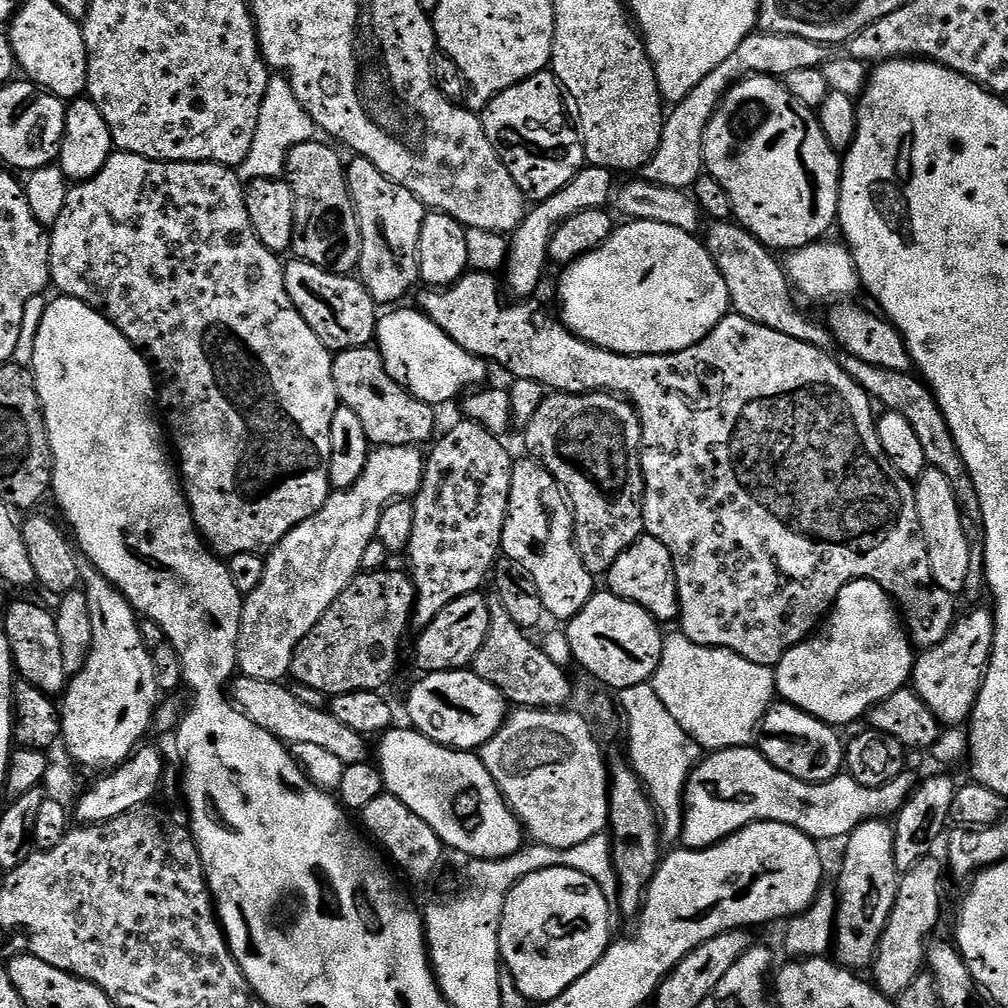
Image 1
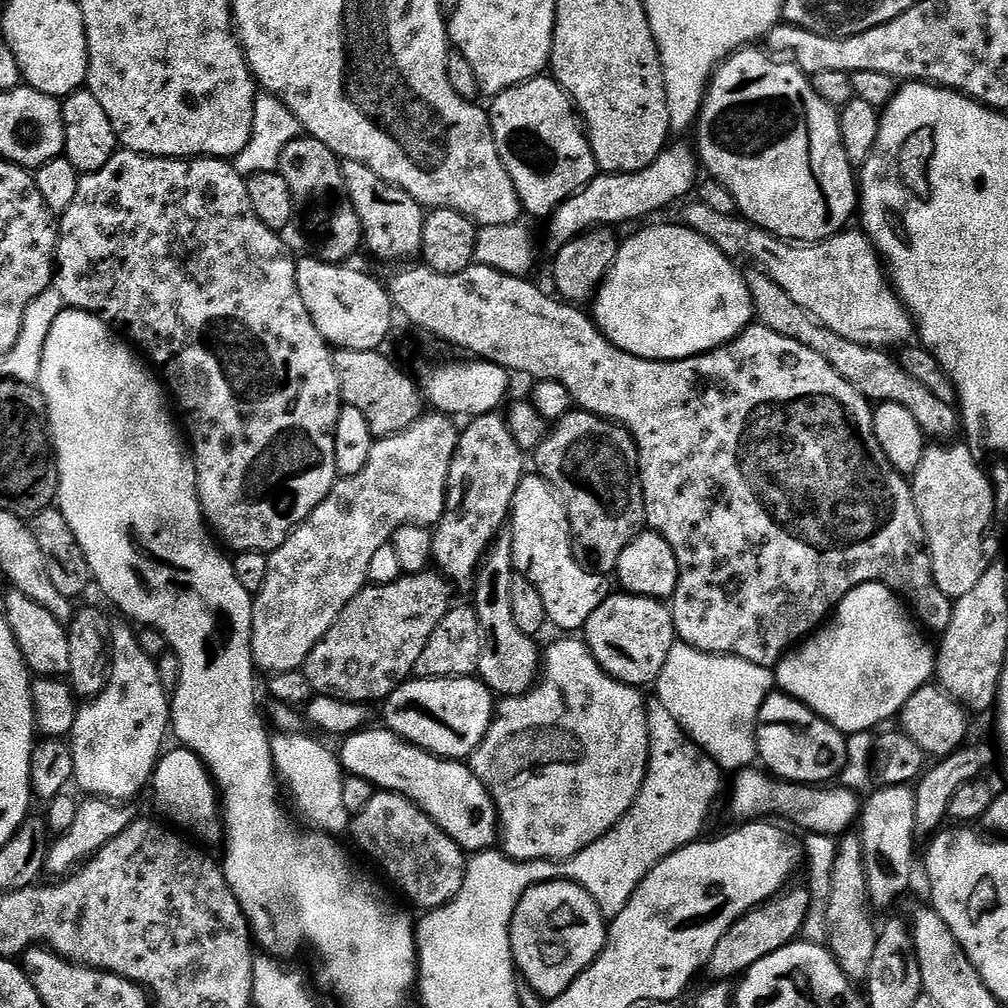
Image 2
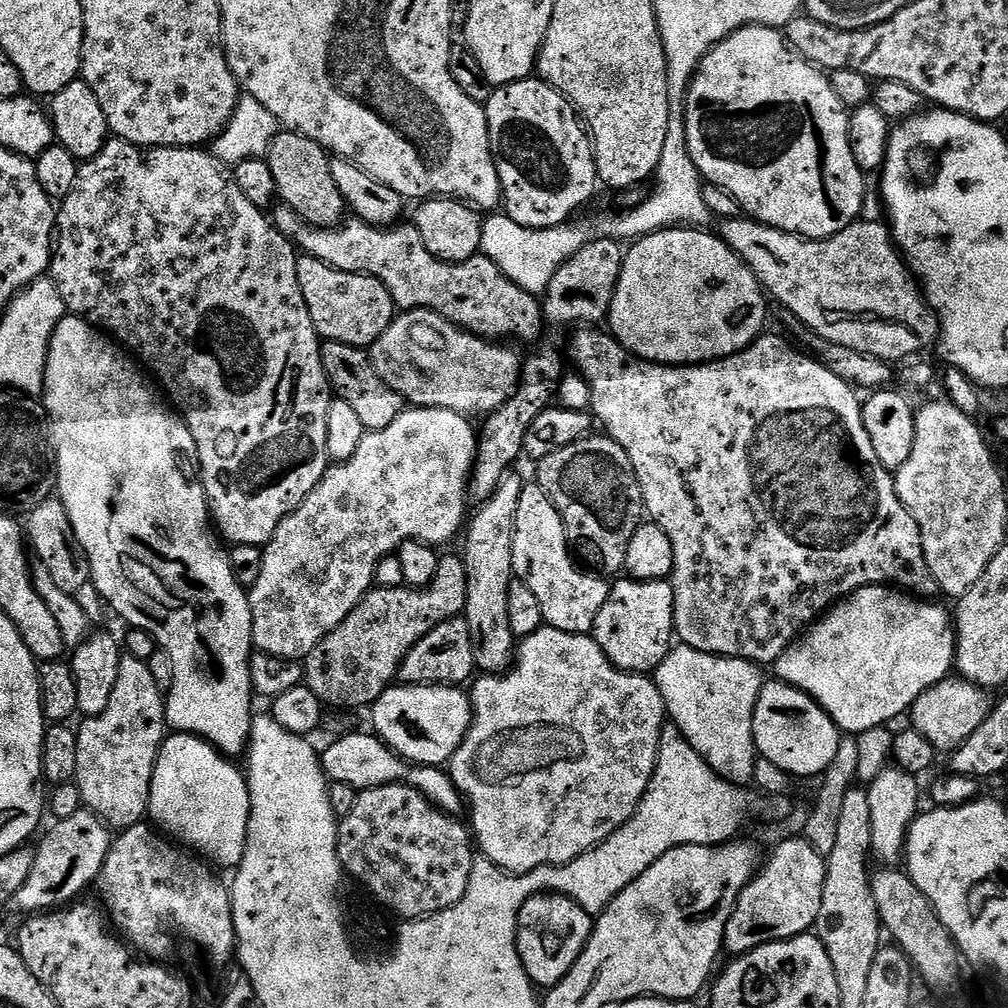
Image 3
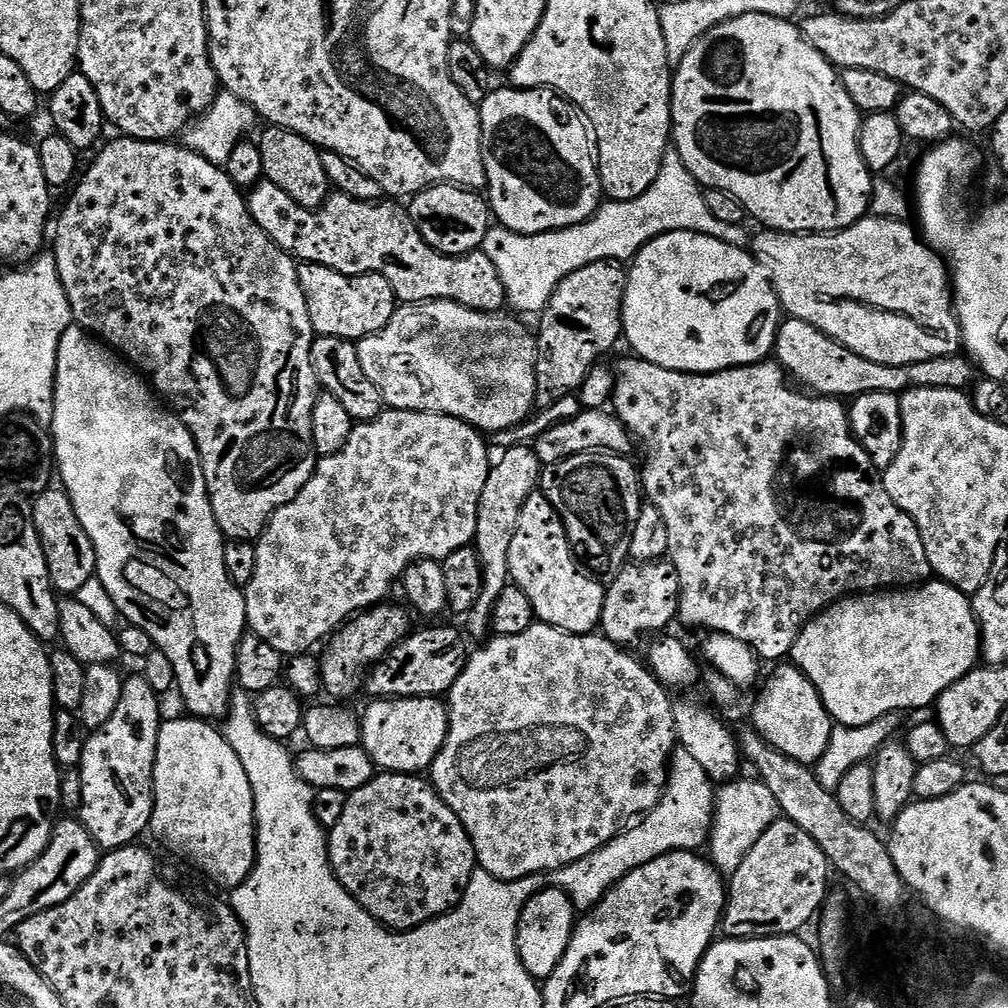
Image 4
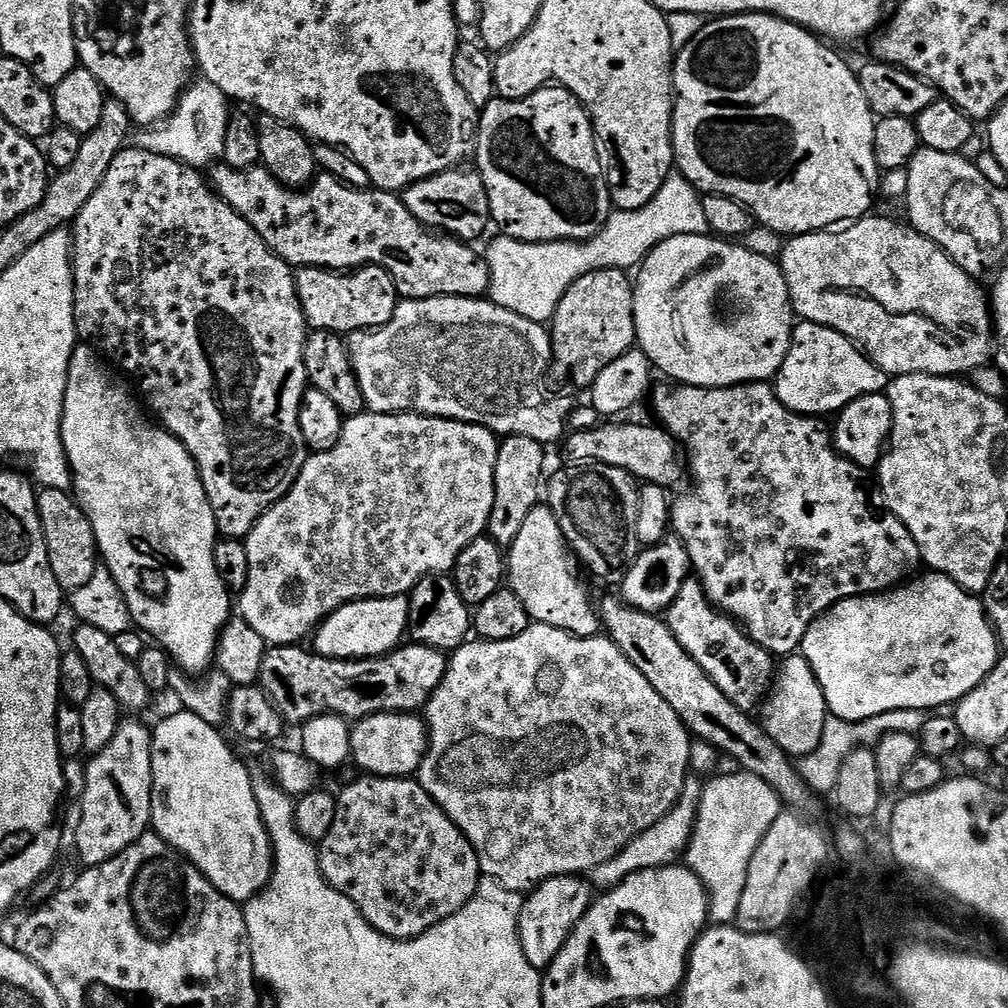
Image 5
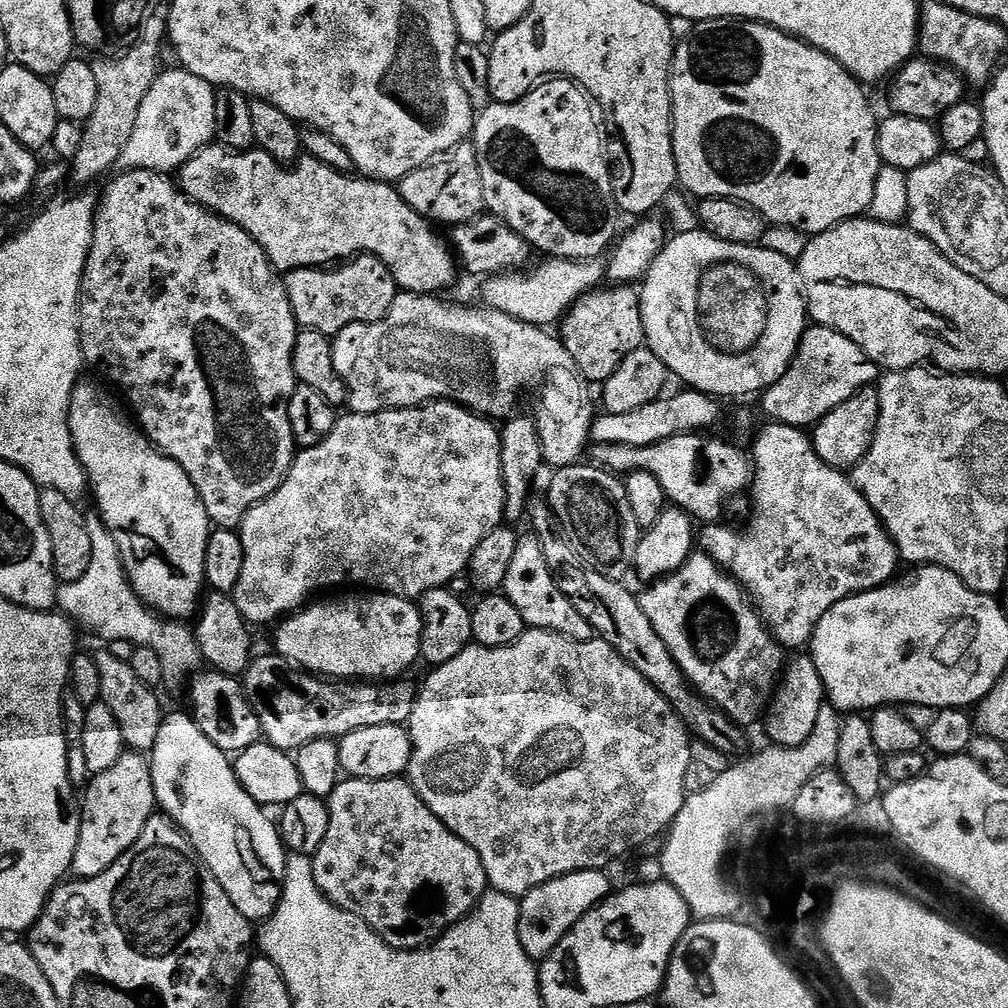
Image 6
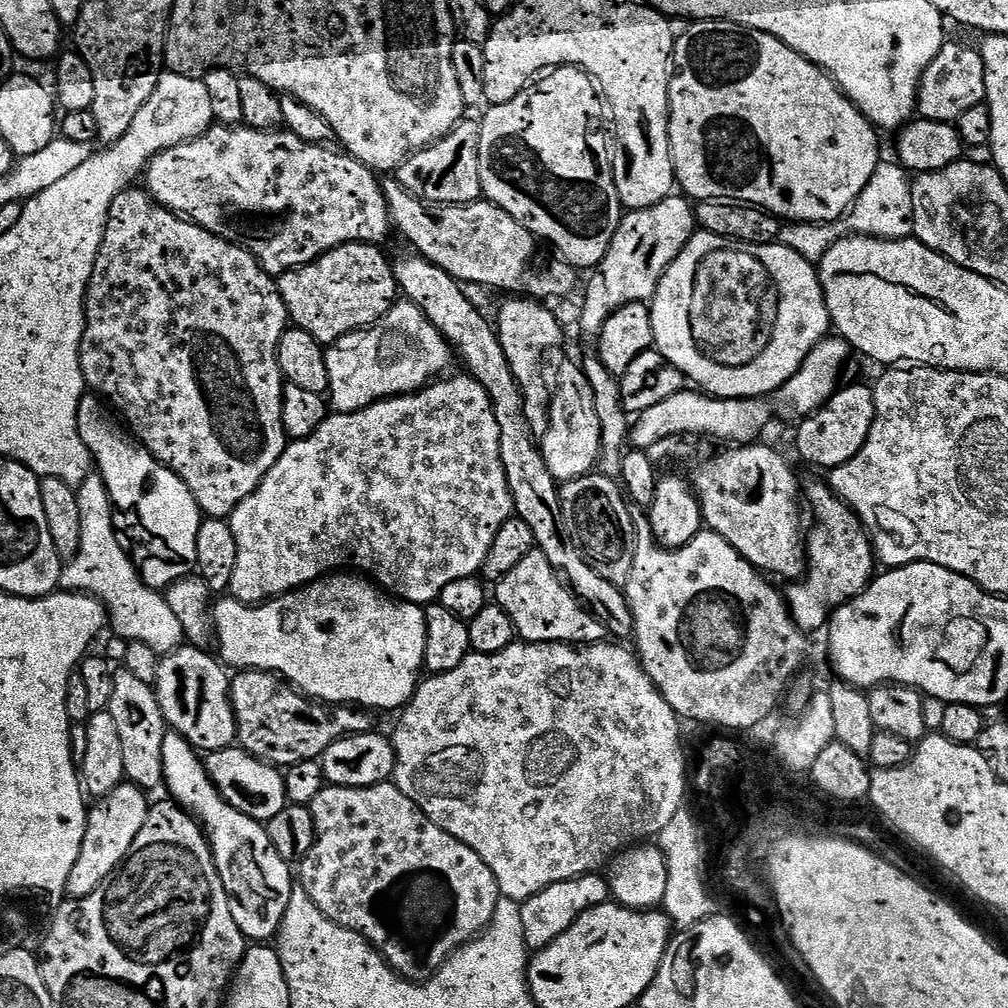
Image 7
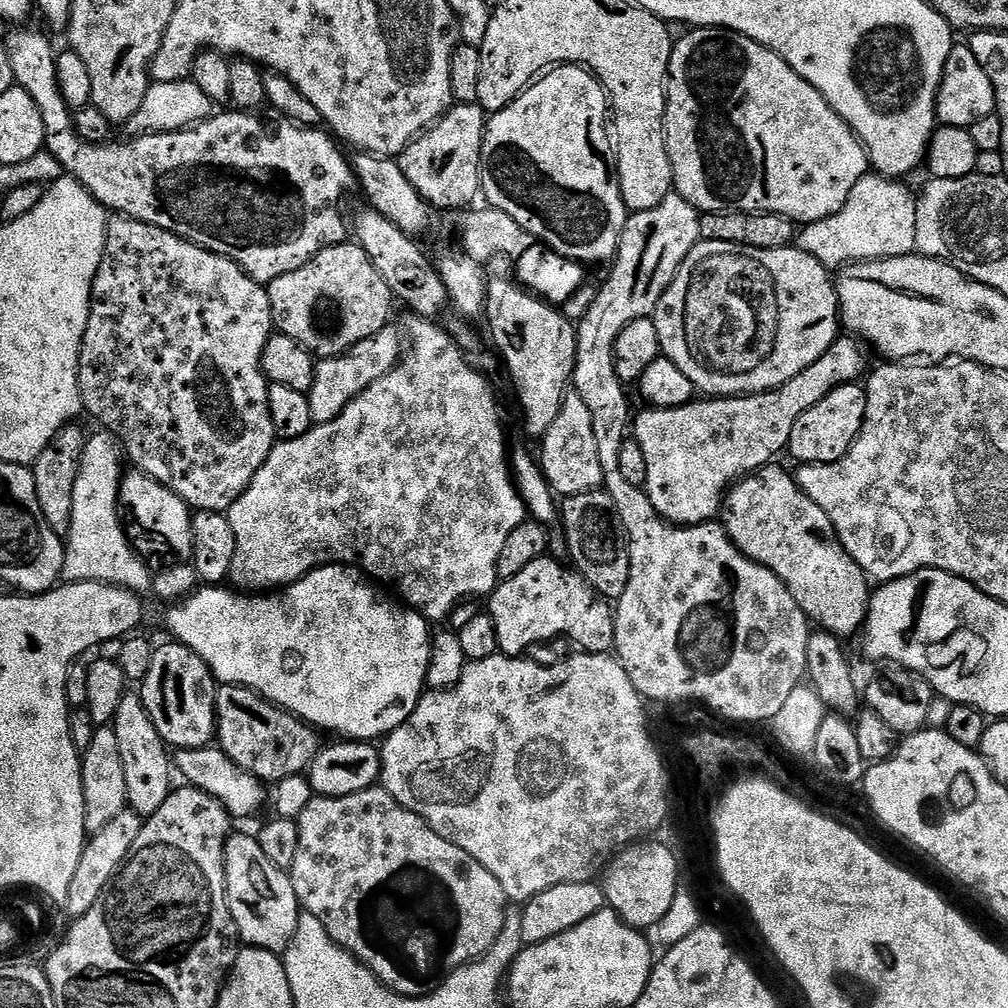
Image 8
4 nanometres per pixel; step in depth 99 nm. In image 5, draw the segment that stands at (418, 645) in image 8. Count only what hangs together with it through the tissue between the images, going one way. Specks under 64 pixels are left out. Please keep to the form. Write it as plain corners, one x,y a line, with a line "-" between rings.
387,596
381,600
356,600
352,604
334,610
334,614
325,616
324,621
314,633
314,651
320,656
335,660
368,660
371,656
387,656
401,647
408,631
408,597

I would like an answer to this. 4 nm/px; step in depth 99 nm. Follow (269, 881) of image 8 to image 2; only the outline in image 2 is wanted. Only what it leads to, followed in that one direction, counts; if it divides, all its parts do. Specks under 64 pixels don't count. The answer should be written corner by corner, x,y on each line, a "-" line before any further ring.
183,746
175,747
169,747
161,755
150,781
150,792
156,795
156,808
161,812
159,815
165,821
173,820
168,822
177,829
185,833
193,832
188,833
193,837
201,836
205,845
219,845
222,840
222,801
217,786
212,781
212,775
208,773
208,767
198,758
198,754

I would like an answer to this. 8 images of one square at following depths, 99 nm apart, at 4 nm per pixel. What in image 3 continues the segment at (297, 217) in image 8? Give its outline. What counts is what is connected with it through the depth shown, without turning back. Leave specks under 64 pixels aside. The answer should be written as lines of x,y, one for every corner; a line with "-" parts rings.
280,206
275,212
274,223
277,230
287,236
303,255
318,258
322,263
343,272
357,272
363,276
378,278
384,283
386,290
390,290
397,309
425,308
437,312
439,316
446,318
451,324
457,324
459,328
466,329
467,332
475,332
477,336
497,342
511,341
511,336
516,340
536,340
540,331
546,328
541,301
522,290
522,286
514,286
514,282
510,282
510,278
506,278
506,274
502,274
502,270
498,270
498,266
490,262
490,258
477,254
469,260
448,264
430,254
430,250
426,250
418,230
411,223
377,226
367,224
359,218
348,218
334,228
313,228
312,225
305,224
304,219
293,208

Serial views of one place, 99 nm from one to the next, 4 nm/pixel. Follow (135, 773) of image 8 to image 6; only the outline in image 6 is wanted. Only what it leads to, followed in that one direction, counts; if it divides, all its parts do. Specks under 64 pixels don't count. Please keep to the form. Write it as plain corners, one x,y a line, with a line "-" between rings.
100,650
95,653
95,657
98,678
102,682
101,701
106,706
110,706
110,714
114,714
118,726
122,729
125,745
134,752
151,753
154,742
158,738
158,730
164,725
166,715
165,709
160,709
157,693
148,688
146,682
138,679
138,674
134,674
131,664
114,658
114,654

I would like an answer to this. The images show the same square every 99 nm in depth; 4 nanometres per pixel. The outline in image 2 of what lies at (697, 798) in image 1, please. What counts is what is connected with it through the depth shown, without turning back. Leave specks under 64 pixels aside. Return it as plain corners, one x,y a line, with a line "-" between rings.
756,766
735,773
733,780
736,781
732,784
732,797
728,804
732,807
733,814
741,816
739,819
744,822
752,822
757,818
772,818
777,812
782,819
804,828
805,833
820,833
836,838
847,833
851,824
853,827
857,823
862,811
861,797
855,791
841,786
794,784

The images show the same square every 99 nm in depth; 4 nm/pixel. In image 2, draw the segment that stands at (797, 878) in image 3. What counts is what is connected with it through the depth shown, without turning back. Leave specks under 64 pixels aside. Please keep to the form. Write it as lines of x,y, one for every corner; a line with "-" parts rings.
807,887
794,888
776,896
767,904
760,905
754,911
747,912
737,924
726,930
718,946
714,946
714,954
710,954
706,965
707,975
712,975
713,981
728,982
731,981
731,976
743,976
746,969
754,966
754,962
762,962
762,958
774,954
774,950
782,950
801,935
811,906
811,894

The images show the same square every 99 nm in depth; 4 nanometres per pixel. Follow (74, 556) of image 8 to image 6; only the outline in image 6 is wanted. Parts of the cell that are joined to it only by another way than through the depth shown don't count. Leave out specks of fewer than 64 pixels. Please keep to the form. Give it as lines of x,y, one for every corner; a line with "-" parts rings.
99,515
88,516
88,529
90,566
86,566
86,574
82,574
78,582
60,584
57,587
55,607
81,629
89,628
94,635
101,636
104,642
125,640
138,648
154,650
154,654
162,658
164,684
176,688
184,679
185,683
193,674
199,673
205,663
193,629
187,623
169,620
153,612
147,604
140,601
124,572
118,542
114,542
110,530
104,527
104,521

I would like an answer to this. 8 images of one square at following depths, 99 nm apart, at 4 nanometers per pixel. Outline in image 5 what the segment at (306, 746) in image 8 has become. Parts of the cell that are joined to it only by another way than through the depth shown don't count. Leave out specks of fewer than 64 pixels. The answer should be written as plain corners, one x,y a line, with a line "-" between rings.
415,642
405,643
387,656
371,656
368,660
335,660
320,656
314,650
308,649
307,652
304,646
281,644
267,649
261,660
258,684
272,699
272,704
289,725
301,726
310,719
318,718
319,715
338,715
349,722
359,722
365,720
367,716
383,712
416,714
427,709
434,690
438,690
446,674
448,661
449,657
437,648

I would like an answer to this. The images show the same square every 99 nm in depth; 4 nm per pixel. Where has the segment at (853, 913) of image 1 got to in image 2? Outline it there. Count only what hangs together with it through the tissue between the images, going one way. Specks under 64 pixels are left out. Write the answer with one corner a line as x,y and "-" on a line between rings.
908,786
877,787
876,793
869,800
865,799
858,817
858,835
864,844
864,869
868,898
873,909
888,908
908,888
912,880
912,863
916,860
916,827
914,826
915,791

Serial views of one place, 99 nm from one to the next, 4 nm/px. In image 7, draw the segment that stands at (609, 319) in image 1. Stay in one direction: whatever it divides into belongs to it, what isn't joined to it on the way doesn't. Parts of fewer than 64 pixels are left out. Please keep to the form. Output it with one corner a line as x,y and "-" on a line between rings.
697,231
686,242
686,246
670,262
670,266
662,274
658,282
656,292
650,301
652,310
652,339
655,351
666,358
666,362
673,364
684,375
685,381
692,380
697,389
718,399
754,399
756,397
770,396
786,383
802,366
804,359
814,350
817,343
829,335
830,321
828,319
828,307
824,291
820,285
820,274
817,265
811,264
802,254
794,254
782,243
774,244
737,244
734,240
727,240
721,236
715,236
709,232

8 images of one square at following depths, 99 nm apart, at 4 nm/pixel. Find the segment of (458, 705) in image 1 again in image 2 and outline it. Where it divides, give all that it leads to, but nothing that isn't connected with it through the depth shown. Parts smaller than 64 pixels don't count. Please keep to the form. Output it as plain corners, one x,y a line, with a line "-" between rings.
475,675
429,680
413,678
383,701
383,723
403,740
435,756
463,761
486,738
494,715
494,694

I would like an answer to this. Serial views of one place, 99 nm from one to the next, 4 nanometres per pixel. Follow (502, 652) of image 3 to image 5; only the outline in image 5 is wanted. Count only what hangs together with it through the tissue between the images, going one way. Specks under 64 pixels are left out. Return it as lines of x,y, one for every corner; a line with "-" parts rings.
505,436
499,441
500,453
498,462
494,466
494,508
490,510
490,522
488,523
487,535
492,541
501,546
511,546
514,538
518,538
518,530
526,523
530,510
542,500
542,484
540,488
540,475
544,472
545,445
539,444
534,438
524,436

